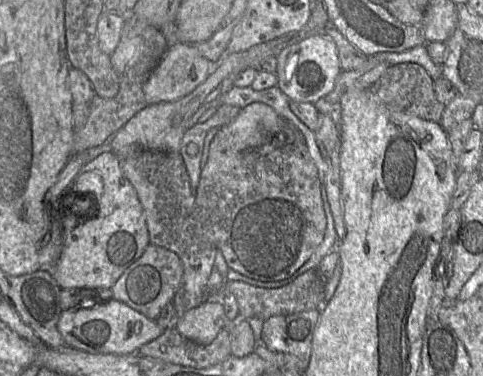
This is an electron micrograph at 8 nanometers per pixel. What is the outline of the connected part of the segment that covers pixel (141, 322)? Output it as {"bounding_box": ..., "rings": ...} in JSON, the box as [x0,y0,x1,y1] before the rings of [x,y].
{"bounding_box":[57,301,164,355],"rings":[[[102,301],[92,308],[79,308],[61,312],[57,328],[67,346],[92,354],[127,355],[158,338],[164,330],[143,314],[121,301]]]}

